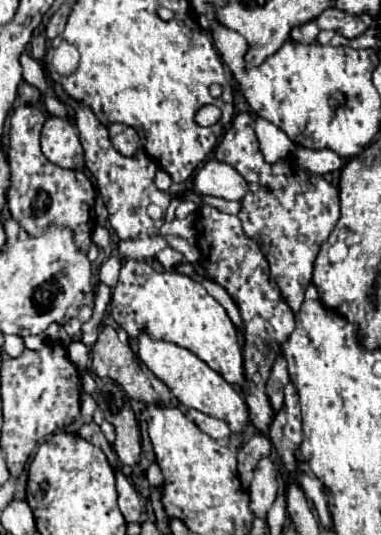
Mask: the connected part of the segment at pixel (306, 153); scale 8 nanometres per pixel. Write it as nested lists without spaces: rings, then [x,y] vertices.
[[[299,149],[297,157],[301,159],[301,163],[311,173],[317,173],[317,175],[341,169],[345,164],[345,160],[331,149],[319,149],[319,151],[315,151],[315,149]]]

